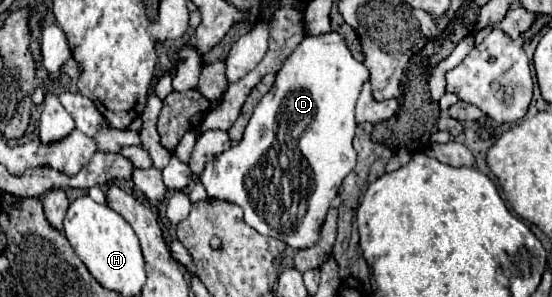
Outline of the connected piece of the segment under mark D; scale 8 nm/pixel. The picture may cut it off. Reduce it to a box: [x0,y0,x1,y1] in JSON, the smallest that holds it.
[200,30,370,250]

